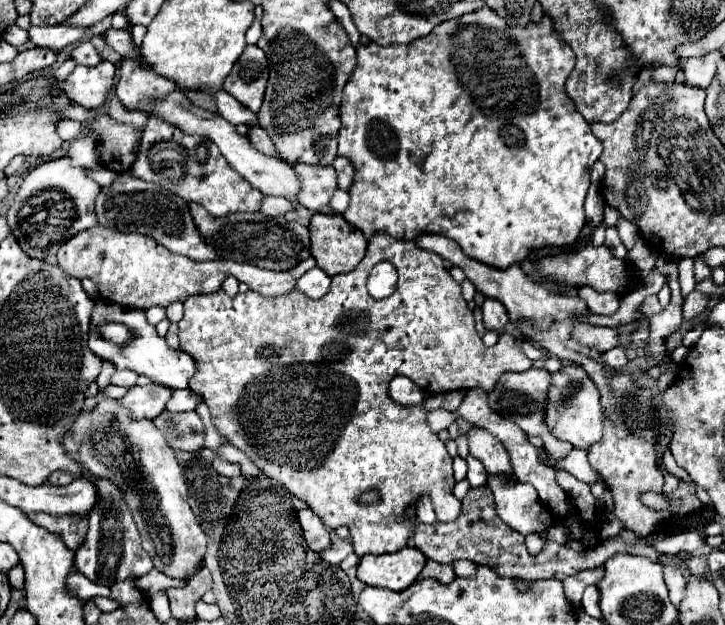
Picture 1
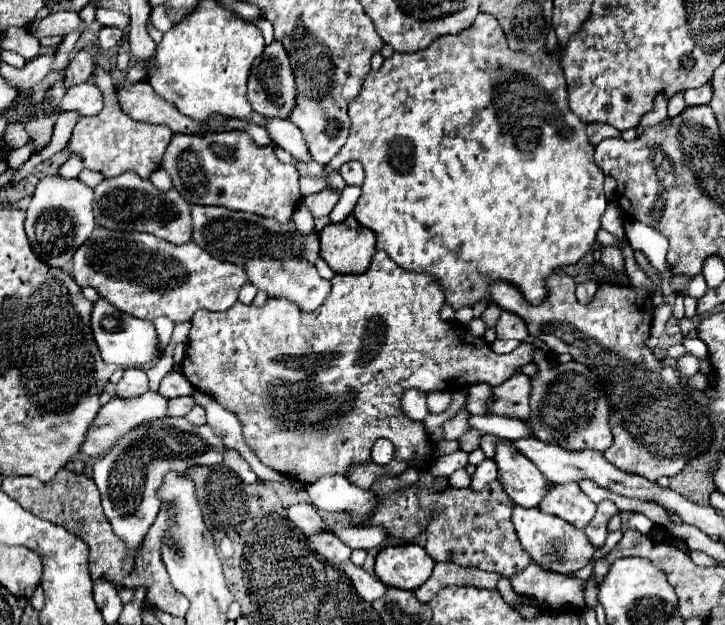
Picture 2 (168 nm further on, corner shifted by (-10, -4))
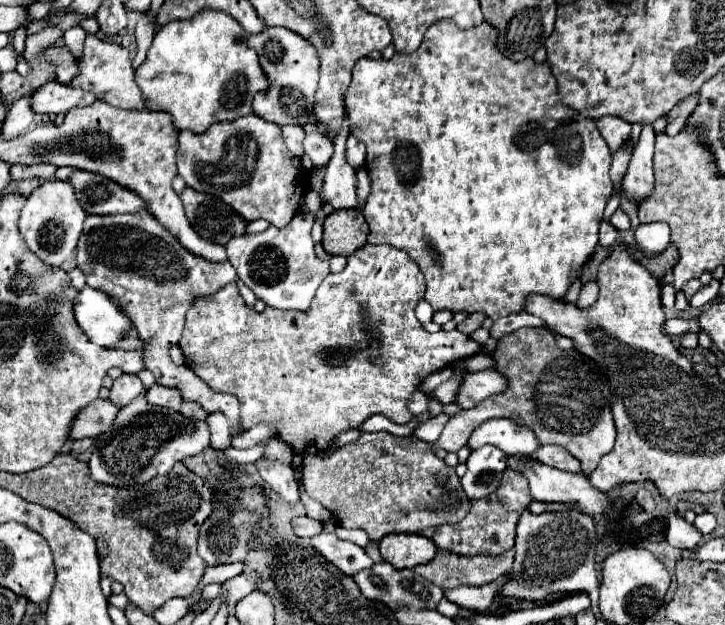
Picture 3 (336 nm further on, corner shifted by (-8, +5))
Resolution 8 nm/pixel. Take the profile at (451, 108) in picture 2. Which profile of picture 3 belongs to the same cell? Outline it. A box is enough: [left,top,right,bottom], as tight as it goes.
[346,21,612,319]

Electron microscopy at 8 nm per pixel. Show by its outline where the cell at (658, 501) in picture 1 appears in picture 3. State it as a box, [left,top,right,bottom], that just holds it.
[466,419,540,455]

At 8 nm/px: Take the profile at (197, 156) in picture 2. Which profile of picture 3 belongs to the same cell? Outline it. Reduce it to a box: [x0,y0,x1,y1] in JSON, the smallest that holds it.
[178,115,308,227]

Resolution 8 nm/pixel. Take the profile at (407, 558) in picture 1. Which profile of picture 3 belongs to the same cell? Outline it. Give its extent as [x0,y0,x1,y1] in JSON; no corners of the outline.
[380,533,436,569]

